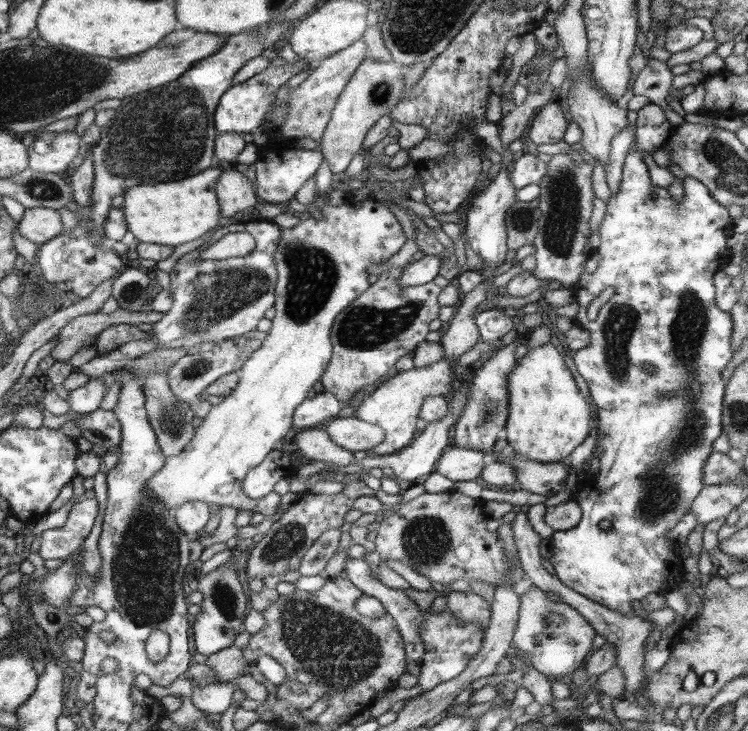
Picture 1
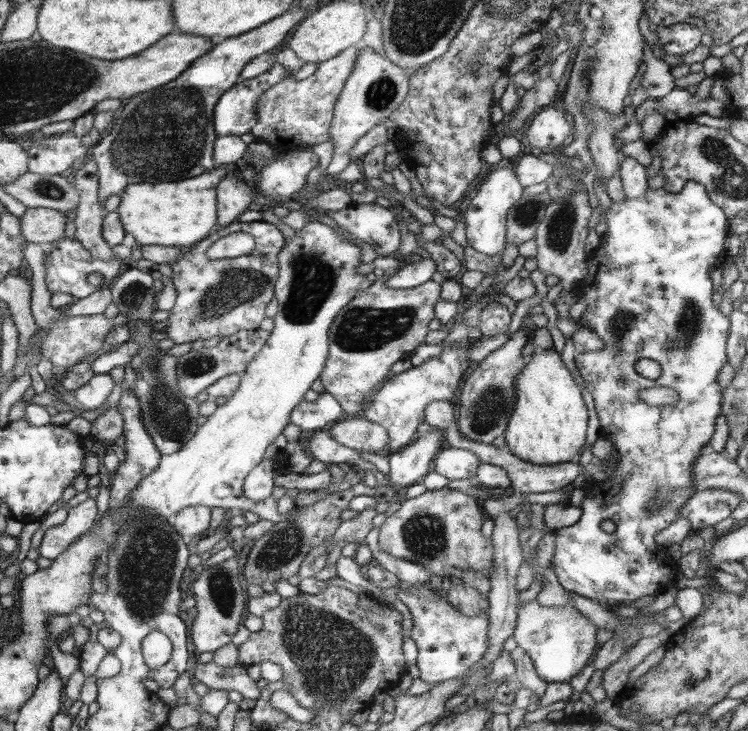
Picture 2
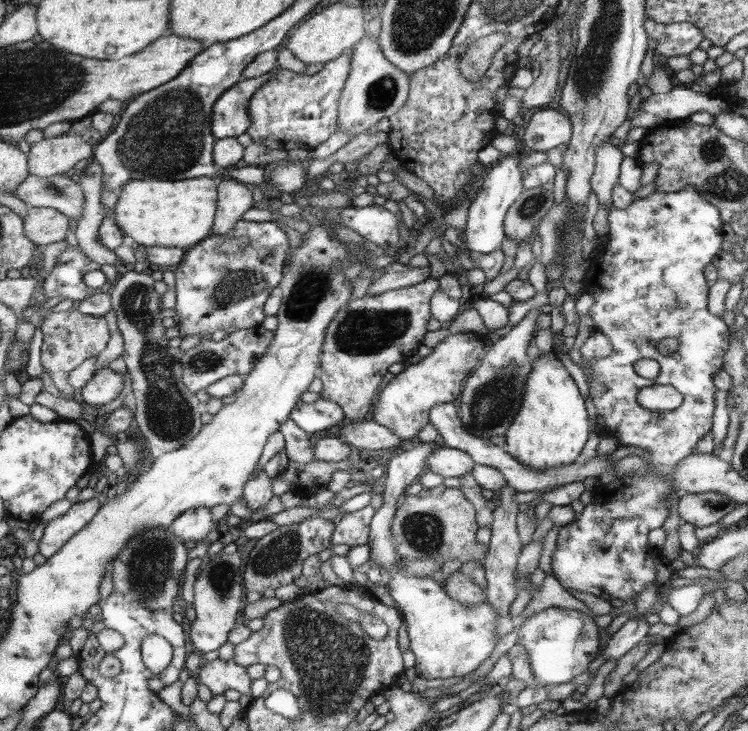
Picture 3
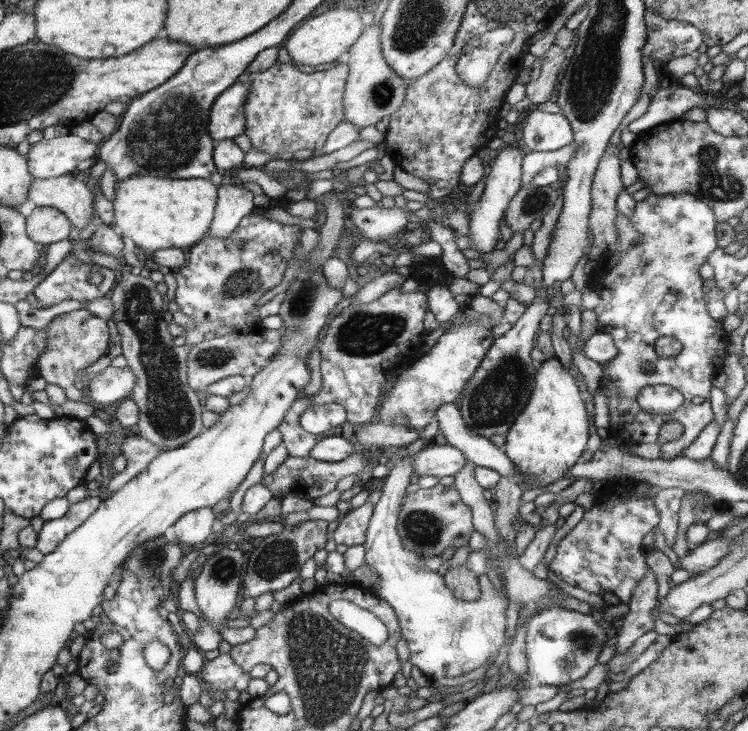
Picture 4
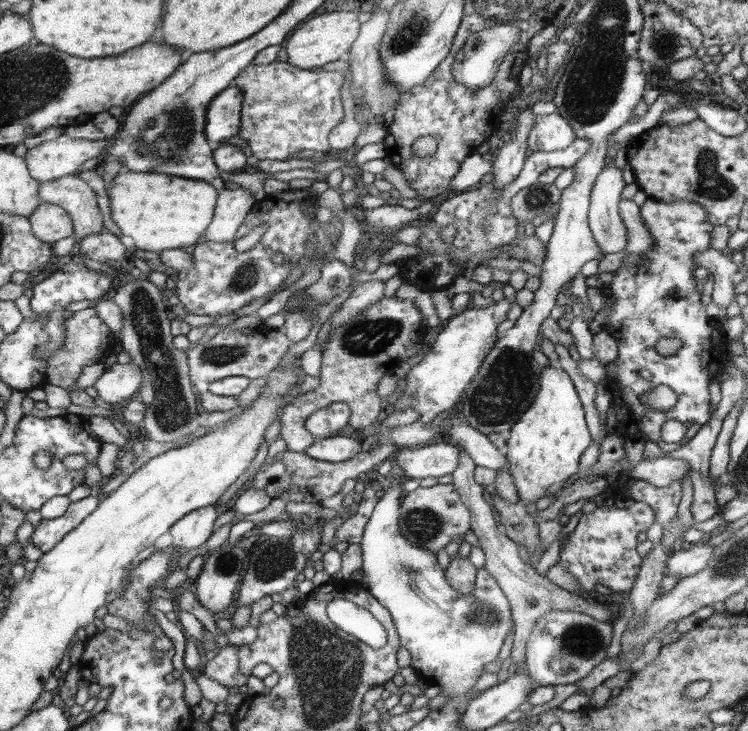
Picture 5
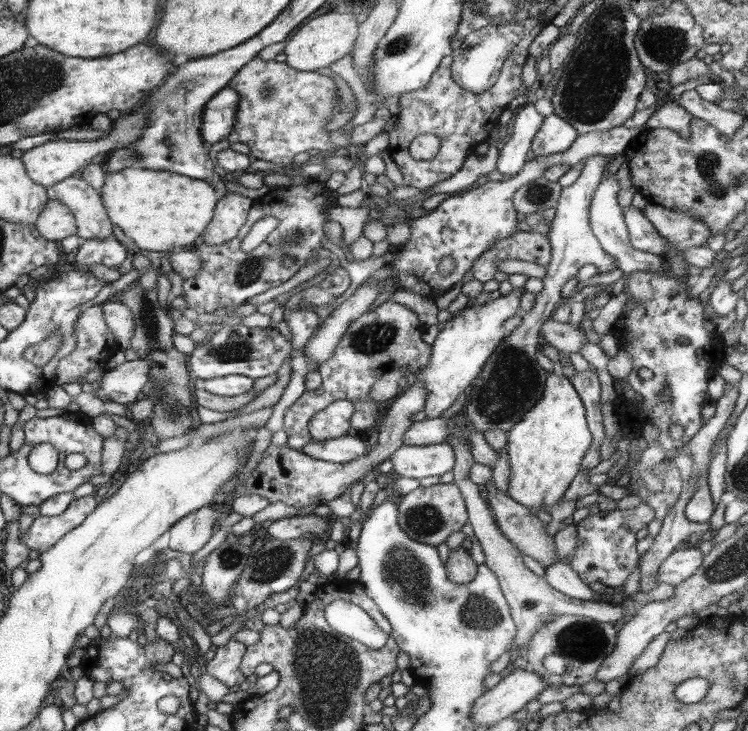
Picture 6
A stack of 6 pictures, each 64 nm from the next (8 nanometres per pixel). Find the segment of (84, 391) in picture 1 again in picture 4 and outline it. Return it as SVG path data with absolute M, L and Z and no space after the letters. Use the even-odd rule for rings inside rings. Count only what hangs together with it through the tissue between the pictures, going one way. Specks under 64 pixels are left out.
M109 365L90 381L86 399L112 406L131 396L135 386L136 376L128 366Z

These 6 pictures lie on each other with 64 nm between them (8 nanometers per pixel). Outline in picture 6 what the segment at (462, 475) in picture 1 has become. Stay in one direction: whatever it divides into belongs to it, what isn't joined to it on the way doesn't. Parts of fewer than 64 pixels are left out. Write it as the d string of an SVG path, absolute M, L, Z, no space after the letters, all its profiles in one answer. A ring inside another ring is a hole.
M447 442L444 444L432 445L403 445L398 448L398 451L390 458L394 464L393 473L407 478L416 478L422 480L431 476L440 476L451 472L455 466L455 453L452 446Z

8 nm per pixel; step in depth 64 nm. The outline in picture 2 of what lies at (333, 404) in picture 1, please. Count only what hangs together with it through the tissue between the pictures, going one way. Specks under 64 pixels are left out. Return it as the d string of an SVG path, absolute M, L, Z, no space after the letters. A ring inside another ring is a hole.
M324 391L315 401L303 400L292 413L292 424L300 431L327 430L346 417L345 410L336 397Z

